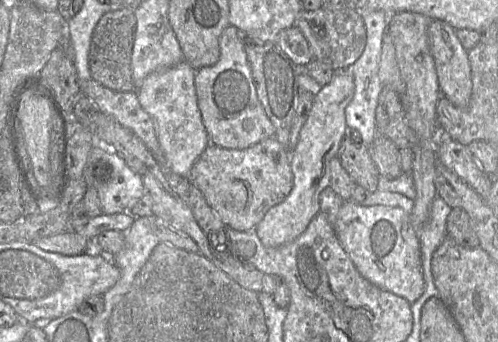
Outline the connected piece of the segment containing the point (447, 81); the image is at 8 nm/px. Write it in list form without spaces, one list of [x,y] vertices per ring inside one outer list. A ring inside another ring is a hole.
[[[433,20],[427,34],[442,95],[455,106],[466,107],[472,93],[471,68],[456,30],[447,22]]]

